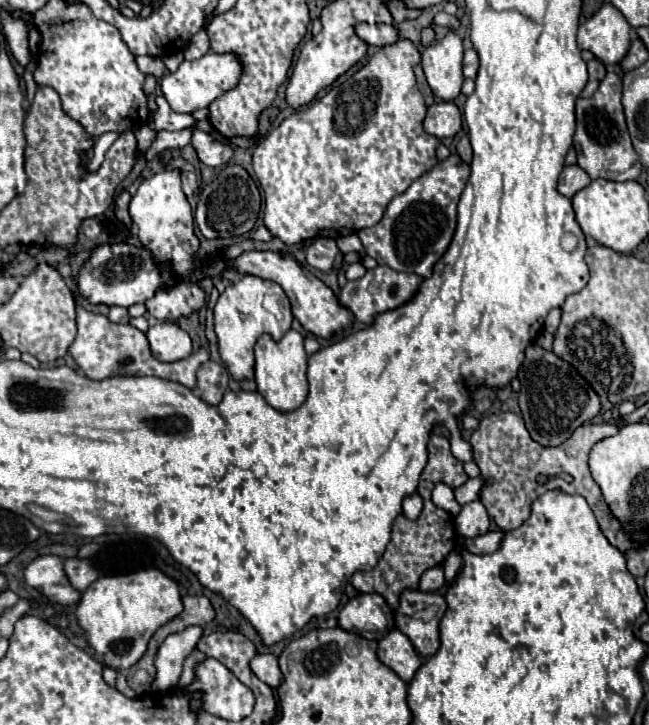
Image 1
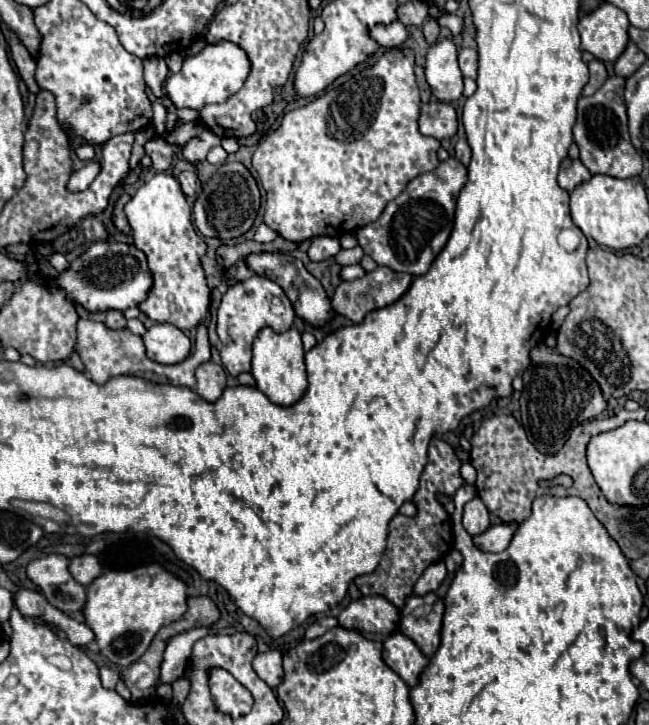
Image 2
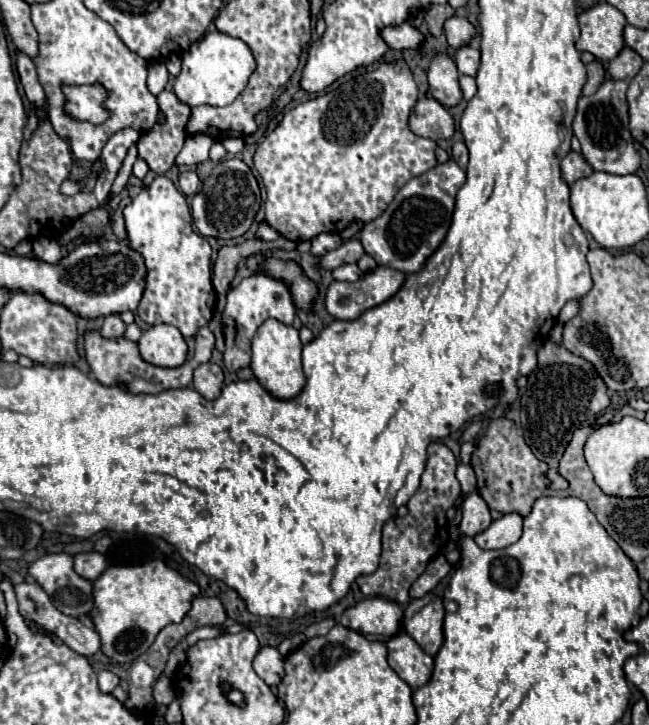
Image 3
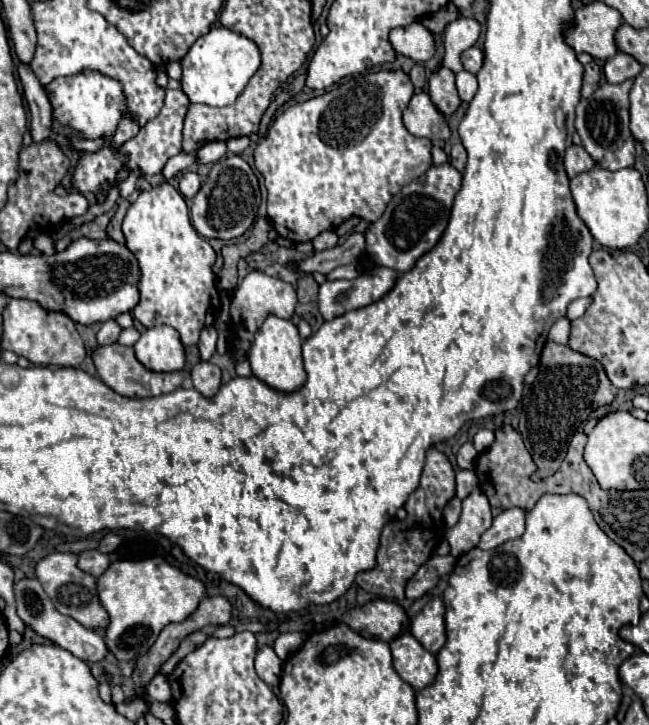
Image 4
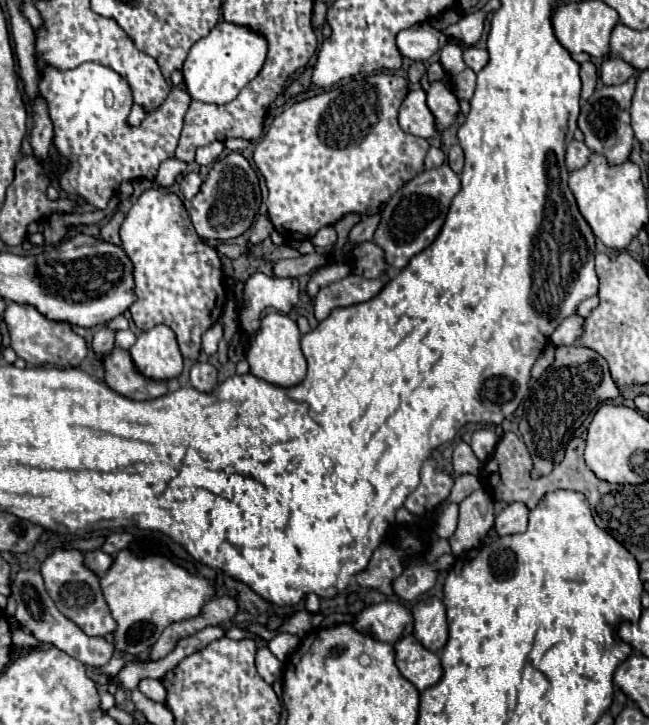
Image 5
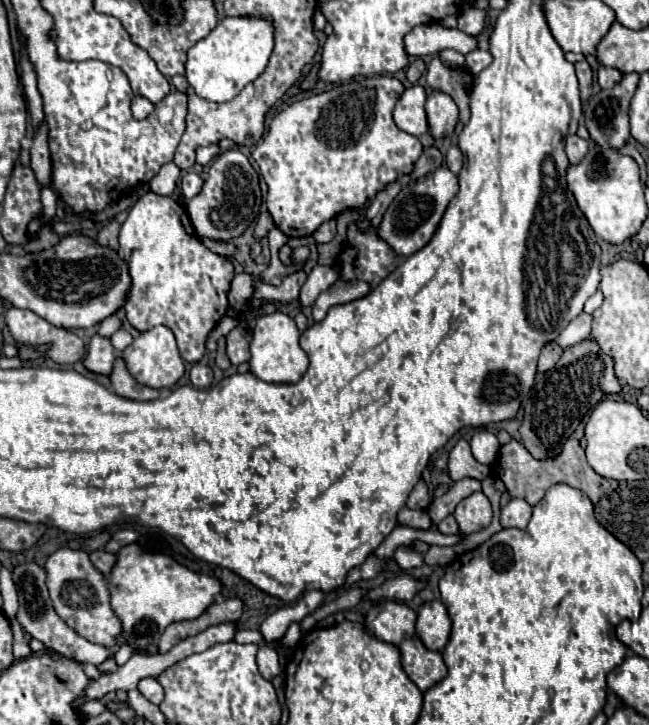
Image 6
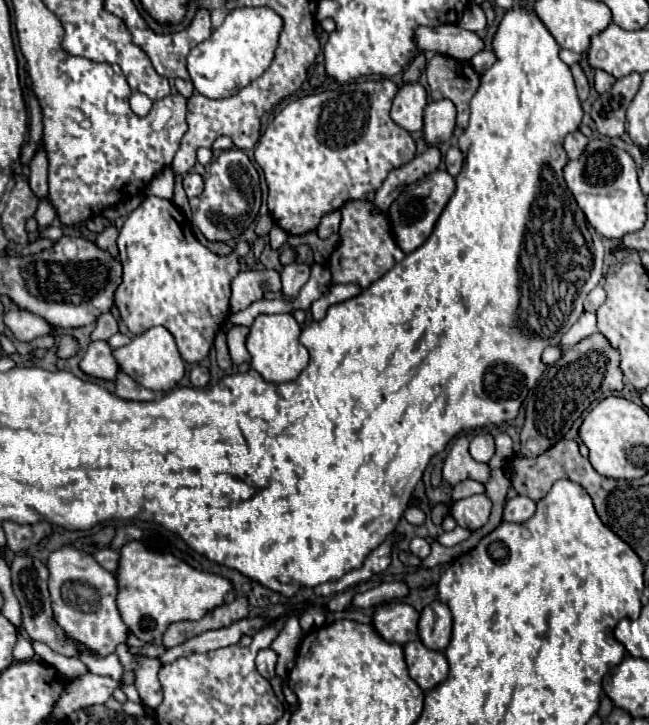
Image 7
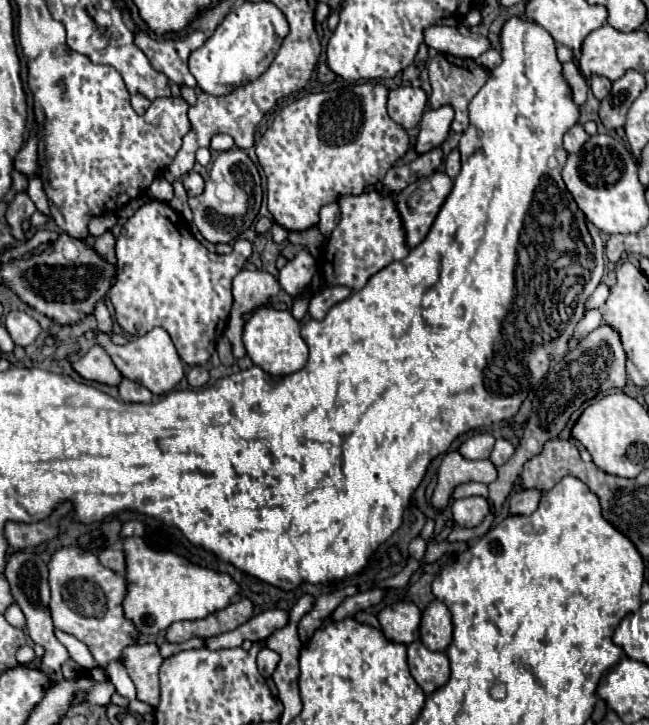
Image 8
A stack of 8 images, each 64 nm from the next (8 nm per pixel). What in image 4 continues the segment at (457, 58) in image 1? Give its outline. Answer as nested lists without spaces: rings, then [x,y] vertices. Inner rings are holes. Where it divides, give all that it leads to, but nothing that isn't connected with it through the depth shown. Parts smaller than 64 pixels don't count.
[[[438,66],[438,70],[430,76],[428,94],[444,116],[450,116],[452,112],[456,112],[456,108],[462,102],[454,84],[454,72],[446,66]]]

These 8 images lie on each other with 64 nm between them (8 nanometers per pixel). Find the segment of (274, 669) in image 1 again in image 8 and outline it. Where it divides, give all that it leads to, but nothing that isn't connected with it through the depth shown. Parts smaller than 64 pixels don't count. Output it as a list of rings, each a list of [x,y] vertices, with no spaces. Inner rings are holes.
[[[262,648],[262,650],[258,652],[258,670],[260,670],[260,674],[262,674],[264,678],[270,678],[272,672],[274,672],[274,668],[276,668],[276,664],[278,664],[278,660],[280,660],[280,656],[278,656],[274,650]]]

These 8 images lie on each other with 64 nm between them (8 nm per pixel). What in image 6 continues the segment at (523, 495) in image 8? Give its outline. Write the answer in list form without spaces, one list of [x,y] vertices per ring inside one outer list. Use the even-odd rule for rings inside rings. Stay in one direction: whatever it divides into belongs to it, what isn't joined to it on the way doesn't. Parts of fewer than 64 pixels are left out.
[[[514,498],[502,508],[500,524],[502,524],[502,528],[520,528],[520,530],[524,530],[530,516],[532,516],[532,506],[526,500]]]

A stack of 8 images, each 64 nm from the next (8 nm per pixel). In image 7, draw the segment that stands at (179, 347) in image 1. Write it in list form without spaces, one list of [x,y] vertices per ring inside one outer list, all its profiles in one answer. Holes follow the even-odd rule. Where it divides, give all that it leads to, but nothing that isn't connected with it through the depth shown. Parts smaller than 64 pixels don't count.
[[[156,326],[146,330],[144,334],[138,334],[128,346],[114,350],[114,358],[128,376],[132,376],[138,384],[154,392],[172,390],[184,376],[184,360],[176,348],[174,336],[164,326]]]

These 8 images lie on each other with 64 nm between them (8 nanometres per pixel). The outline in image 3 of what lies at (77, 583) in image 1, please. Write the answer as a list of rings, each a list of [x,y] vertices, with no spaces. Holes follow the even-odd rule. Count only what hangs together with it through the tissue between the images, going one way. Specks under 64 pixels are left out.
[[[84,552],[74,556],[74,570],[78,576],[94,582],[106,570],[106,558],[98,552]]]

